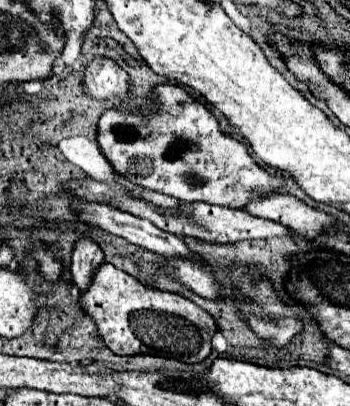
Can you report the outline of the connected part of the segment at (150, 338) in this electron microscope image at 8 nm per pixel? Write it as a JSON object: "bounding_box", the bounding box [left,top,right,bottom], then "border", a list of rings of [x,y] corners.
{"bounding_box":[79,263,217,355],"border":[[[111,263],[99,265],[91,285],[81,291],[79,303],[113,353],[133,355],[169,351],[171,355],[191,355],[199,353],[201,345],[207,345],[211,351],[211,337],[217,323],[207,311],[177,293],[145,285]]]}

